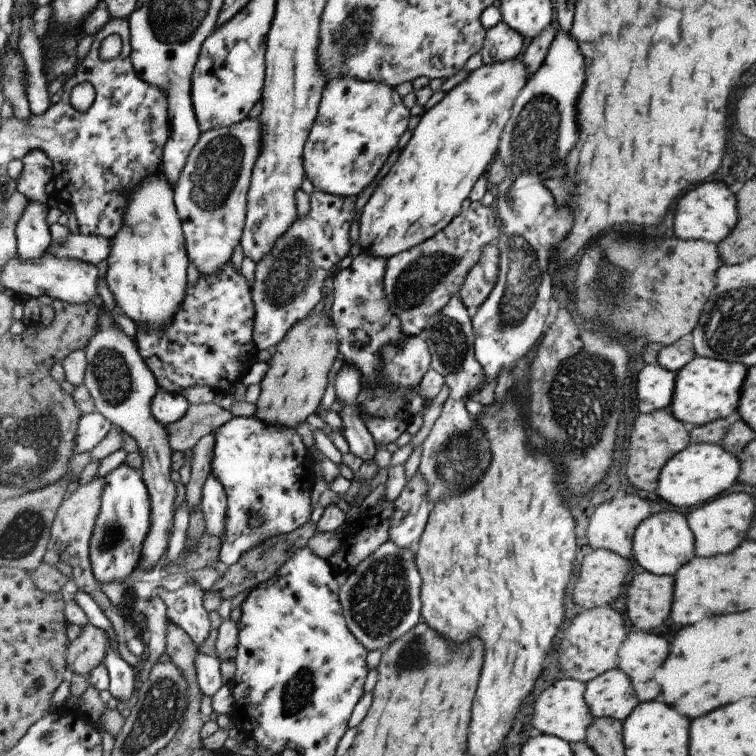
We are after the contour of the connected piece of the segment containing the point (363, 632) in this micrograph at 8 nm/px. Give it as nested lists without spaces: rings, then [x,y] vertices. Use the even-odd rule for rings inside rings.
[[[393,540],[384,543],[344,580],[340,597],[347,625],[369,651],[384,652],[401,636],[407,635],[422,620],[422,574],[417,564],[417,553],[399,548]]]

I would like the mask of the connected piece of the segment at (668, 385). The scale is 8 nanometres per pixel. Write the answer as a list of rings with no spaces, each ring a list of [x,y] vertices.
[[[657,363],[643,364],[635,376],[635,396],[639,413],[667,409],[674,389],[675,373]]]

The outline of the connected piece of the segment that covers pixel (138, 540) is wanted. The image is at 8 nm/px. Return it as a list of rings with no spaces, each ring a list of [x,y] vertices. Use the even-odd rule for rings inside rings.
[[[123,462],[109,472],[105,482],[107,484],[101,498],[101,510],[95,522],[90,545],[93,573],[99,583],[126,580],[127,576],[136,572],[139,560],[142,559],[143,544],[146,544],[151,531],[153,512],[150,490],[141,469],[135,470],[131,468],[131,464]]]

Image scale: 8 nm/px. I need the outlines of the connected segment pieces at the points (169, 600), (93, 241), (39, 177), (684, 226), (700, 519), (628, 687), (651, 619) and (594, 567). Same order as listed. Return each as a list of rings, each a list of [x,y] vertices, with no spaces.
[[[195,582],[187,583],[173,594],[165,593],[163,601],[167,609],[168,620],[179,624],[199,646],[209,638],[211,620],[205,609],[206,591]]]
[[[71,234],[64,242],[53,241],[47,254],[63,259],[86,261],[89,264],[107,264],[112,240],[105,236]]]
[[[35,149],[27,152],[23,158],[23,170],[17,180],[18,190],[29,201],[37,201],[47,205],[49,195],[45,186],[52,181],[58,181],[59,175],[54,170],[53,161],[42,150]]]
[[[703,182],[695,188],[687,190],[677,204],[675,204],[675,216],[673,216],[673,234],[683,240],[704,240],[717,244],[724,239],[734,228],[738,219],[736,200],[733,194],[725,188],[721,182]]]
[[[743,492],[717,496],[713,500],[705,502],[701,508],[693,508],[687,514],[686,522],[695,538],[695,557],[715,556],[715,554],[731,552],[743,538],[746,538],[753,516],[755,516],[755,498]]]
[[[613,669],[587,683],[586,700],[597,718],[623,721],[638,706],[639,700],[630,678]]]
[[[649,572],[633,574],[627,584],[625,608],[628,622],[637,631],[651,632],[669,616],[673,600],[673,576]]]
[[[596,549],[584,556],[575,582],[573,601],[585,609],[608,607],[623,588],[627,559],[606,549]]]

